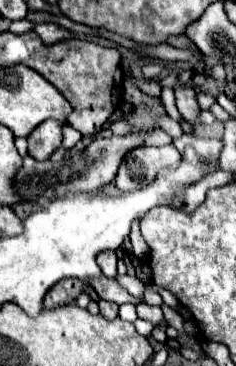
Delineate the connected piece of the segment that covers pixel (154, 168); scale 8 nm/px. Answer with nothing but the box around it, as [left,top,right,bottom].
[114,143,182,191]

